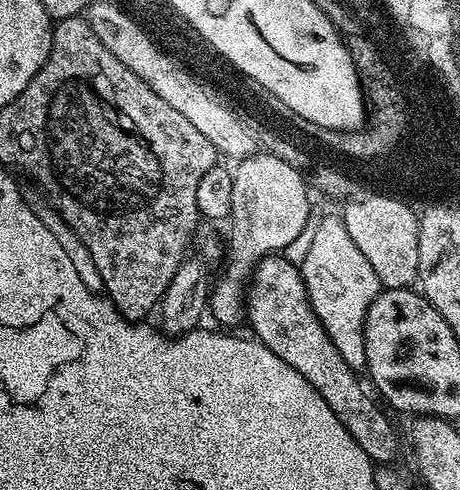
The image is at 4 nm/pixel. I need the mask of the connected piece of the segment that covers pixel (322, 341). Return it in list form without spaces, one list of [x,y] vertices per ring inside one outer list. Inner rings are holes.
[[[272,255],[264,257],[255,266],[245,302],[245,317],[249,325],[251,321],[250,332],[262,345],[269,347],[273,355],[289,363],[289,367],[295,371],[301,371],[301,375],[313,383],[313,387],[325,399],[325,403],[333,407],[333,413],[341,419],[349,435],[357,439],[357,445],[361,451],[365,451],[365,455],[369,455],[371,461],[394,462],[391,460],[399,453],[399,433],[394,423],[383,414],[384,406],[363,390],[357,370],[349,367],[349,363],[341,359],[337,347],[333,347],[321,319],[317,319],[313,311],[303,274],[296,262],[294,265],[286,261],[283,255]]]

